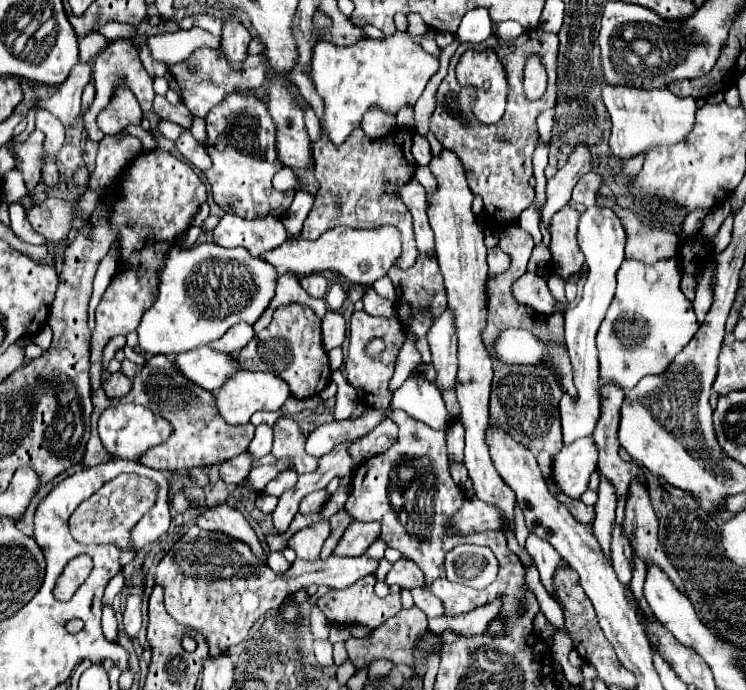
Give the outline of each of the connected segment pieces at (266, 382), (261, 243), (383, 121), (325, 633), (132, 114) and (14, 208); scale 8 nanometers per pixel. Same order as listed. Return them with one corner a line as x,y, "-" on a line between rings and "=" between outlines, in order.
239,371
233,379
229,379
215,393
217,409
219,409
221,417
231,425
249,423
251,415
257,411
279,411
289,397
291,397
289,385
285,385
285,381
281,381
281,377
277,377
273,373
253,373
253,371
=
225,213
219,225
211,231
213,243
221,247
245,247
253,255
263,255
277,249
287,235
283,235
283,223
275,217
243,219
233,213
=
371,109
363,117
363,131
369,139
381,139
381,137
389,135
393,129
395,129
395,119
377,109
=
315,607
311,611
311,631
313,631
313,637
319,639
319,641
327,641
329,639
329,629
331,629
331,623
323,617
323,613
=
119,89
113,95
109,107
97,117
97,123
105,135
111,135
123,131
127,125
141,125
141,119
143,111
135,101
135,95
127,89
=
11,203
9,205
9,213
11,213
11,229
13,233
25,241
25,243
35,243
35,245
41,245
45,243
45,239
41,235
37,235
33,231
33,227
29,225
27,217
25,217
25,209
19,205
19,203

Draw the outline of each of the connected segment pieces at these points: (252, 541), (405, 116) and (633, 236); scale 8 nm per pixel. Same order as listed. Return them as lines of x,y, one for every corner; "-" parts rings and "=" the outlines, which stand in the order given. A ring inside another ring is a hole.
227,503
213,505
213,507
205,509
205,513
197,519
197,525
205,531
219,531
233,539
245,541
245,545
249,545
249,549
253,549
253,555
259,561
267,561
265,551
255,535
255,531
251,529
249,521
235,507
229,507
=
403,107
403,109
397,113
397,127
399,127
399,129
413,127
413,109
411,109
411,107
=
597,197
599,207
611,207
623,221
623,227
627,231
627,259
641,259
645,263
655,263
665,257
673,257
677,253
677,235
669,231
649,229
643,227
641,221
627,209
617,207
615,201
609,201
605,197

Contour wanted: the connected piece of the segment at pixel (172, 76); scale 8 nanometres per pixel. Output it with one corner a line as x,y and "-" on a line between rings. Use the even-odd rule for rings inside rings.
139,35
135,39
135,47
139,49
139,55
141,55
145,69
149,71
151,77
165,77
169,81
169,87
177,91
183,105
195,117
205,117
213,107
221,105
221,99
225,99
229,93
247,93
251,89
259,89
263,85
263,81
267,81
269,71
271,71
269,69
269,57
265,57
265,53
263,55
249,55
243,69
237,71
225,59
217,59
213,49
207,49
207,47
197,49
189,57
189,63
195,67
195,71
189,71
187,63
177,63
177,65
157,63
157,61
153,61
153,57
151,57
147,45
145,45
145,39
147,39
147,35

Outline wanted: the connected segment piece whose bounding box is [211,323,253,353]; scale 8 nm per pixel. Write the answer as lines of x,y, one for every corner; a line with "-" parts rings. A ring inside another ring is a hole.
239,323
239,325
233,325
233,329
229,329
221,339
213,341
211,347
217,349
217,351
225,351
225,353
237,353
241,347
245,347
249,341
253,339
253,329
245,323

